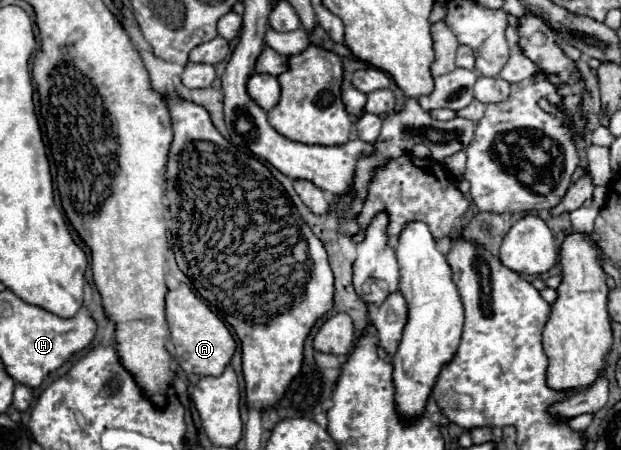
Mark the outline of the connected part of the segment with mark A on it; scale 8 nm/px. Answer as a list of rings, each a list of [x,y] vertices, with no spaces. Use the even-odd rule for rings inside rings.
[[[182,283],[178,289],[166,293],[166,321],[176,361],[186,373],[196,373],[196,375],[224,373],[226,365],[230,363],[236,351],[236,341],[228,331],[228,327],[218,319],[216,312],[212,311],[208,303],[196,295],[188,285]]]

